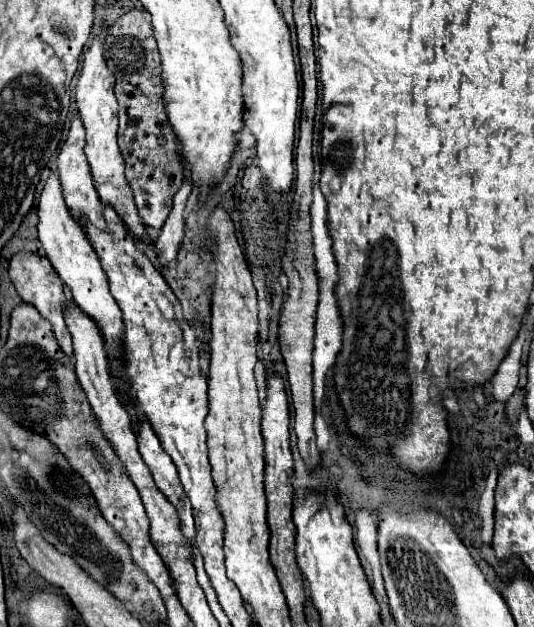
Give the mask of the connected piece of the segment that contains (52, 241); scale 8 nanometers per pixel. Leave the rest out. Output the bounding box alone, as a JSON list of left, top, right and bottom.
[39,175,139,425]

